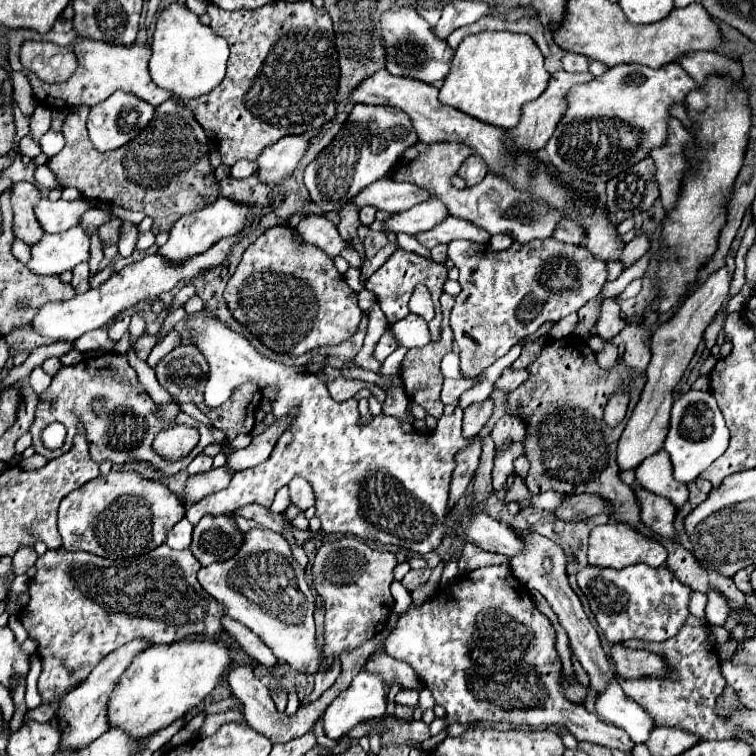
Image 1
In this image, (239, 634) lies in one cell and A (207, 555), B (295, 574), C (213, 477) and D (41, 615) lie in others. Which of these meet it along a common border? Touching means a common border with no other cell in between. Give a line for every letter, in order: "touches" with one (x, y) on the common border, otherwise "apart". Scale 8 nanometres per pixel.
A: apart
B: touches (254, 633)
C: apart
D: touches (221, 622)

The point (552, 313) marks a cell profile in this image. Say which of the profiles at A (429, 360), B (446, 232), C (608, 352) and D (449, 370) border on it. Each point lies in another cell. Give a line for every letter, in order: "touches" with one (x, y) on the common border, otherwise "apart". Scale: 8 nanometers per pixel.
A: touches (450, 324)
B: touches (468, 240)
C: apart
D: touches (459, 363)

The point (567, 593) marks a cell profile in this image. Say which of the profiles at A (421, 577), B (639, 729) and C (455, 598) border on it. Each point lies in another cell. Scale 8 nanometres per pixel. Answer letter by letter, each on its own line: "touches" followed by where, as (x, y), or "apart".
A: apart
B: touches (606, 683)
C: touches (517, 578)

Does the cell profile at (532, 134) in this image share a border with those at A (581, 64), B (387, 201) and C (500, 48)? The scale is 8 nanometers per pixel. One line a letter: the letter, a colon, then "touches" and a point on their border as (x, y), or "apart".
A: touches (573, 72)
B: apart
C: touches (529, 102)

